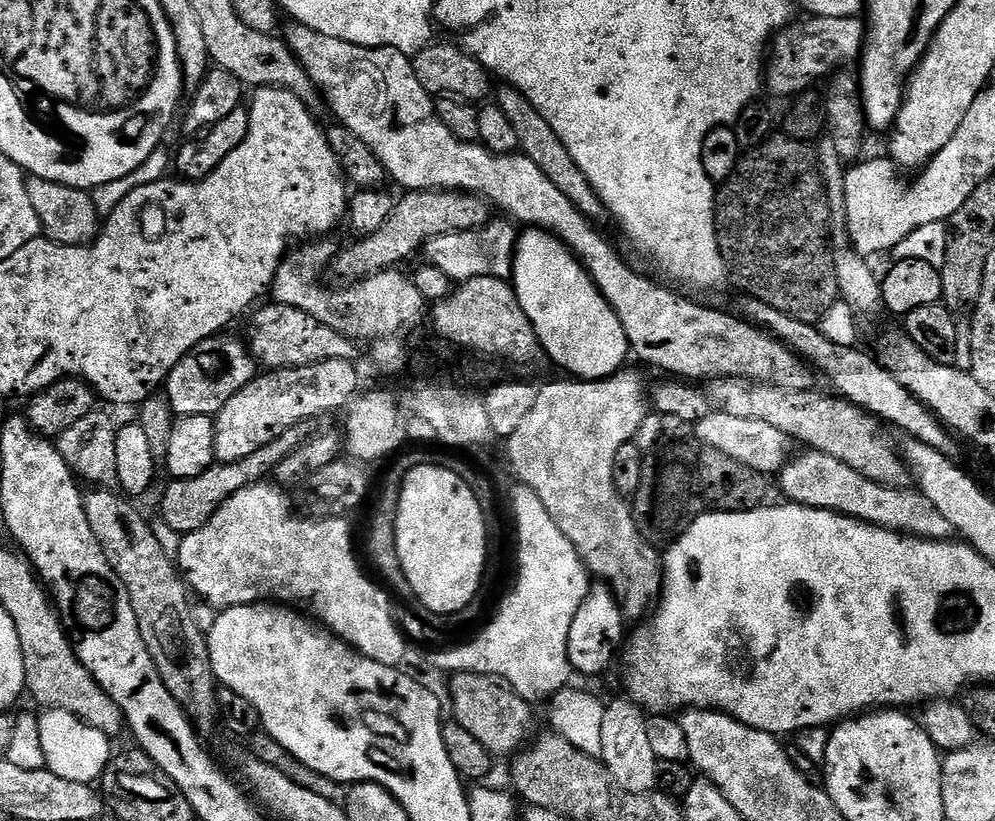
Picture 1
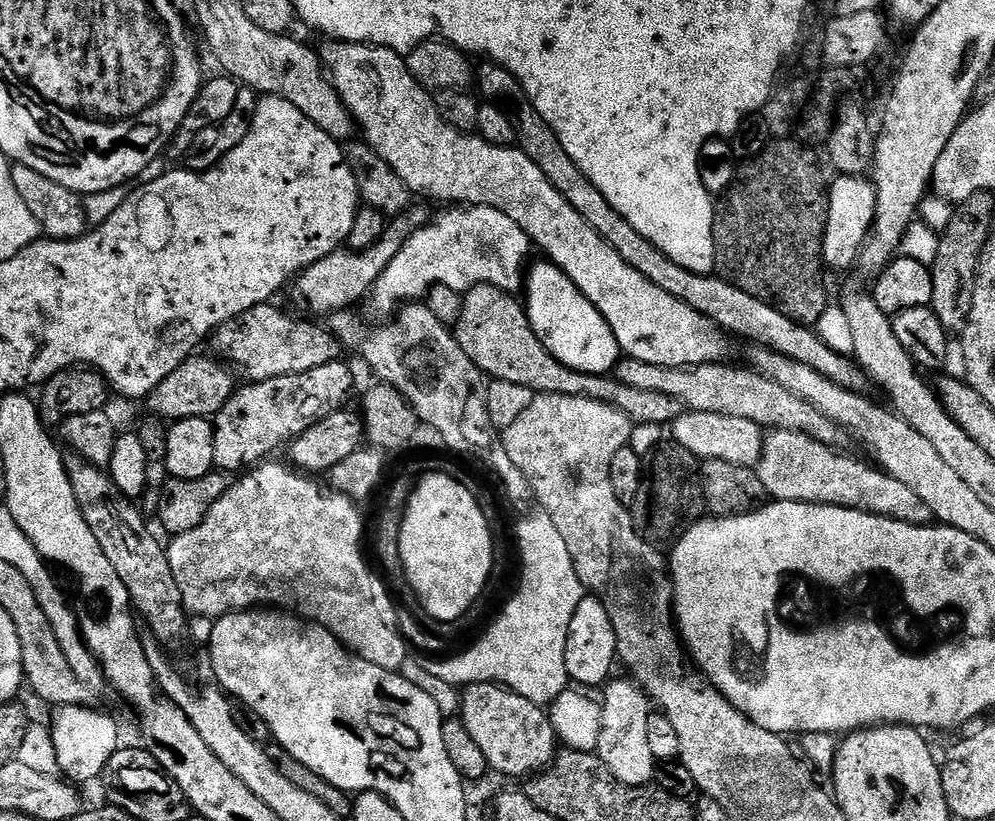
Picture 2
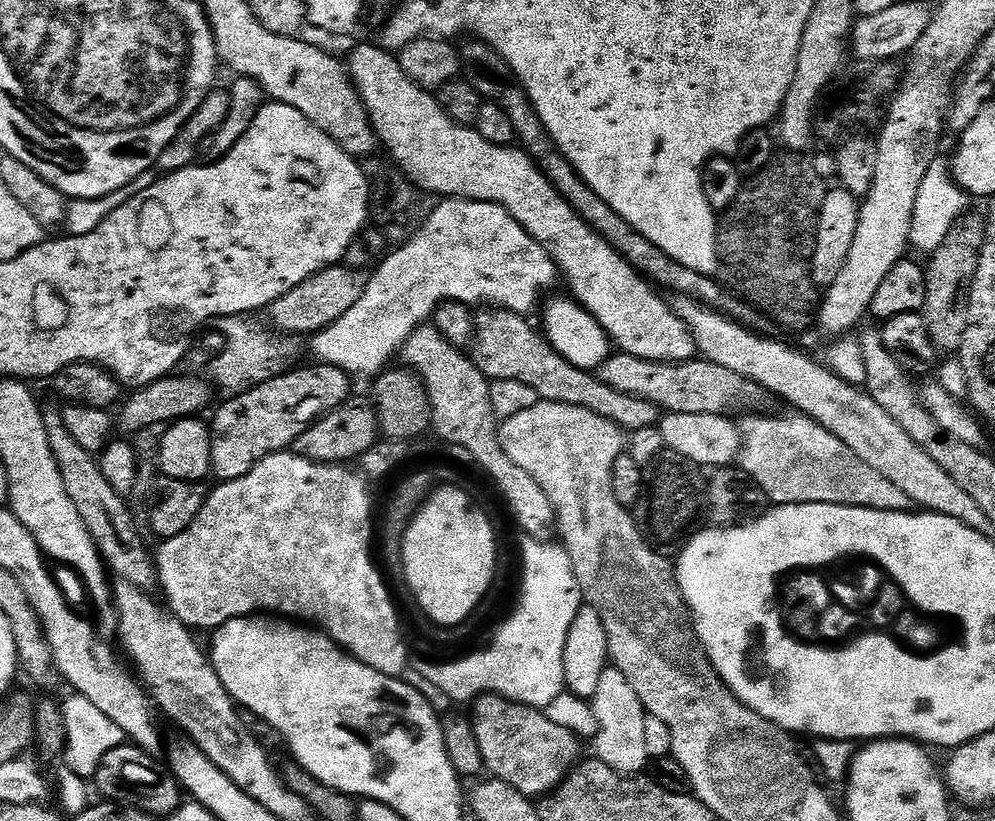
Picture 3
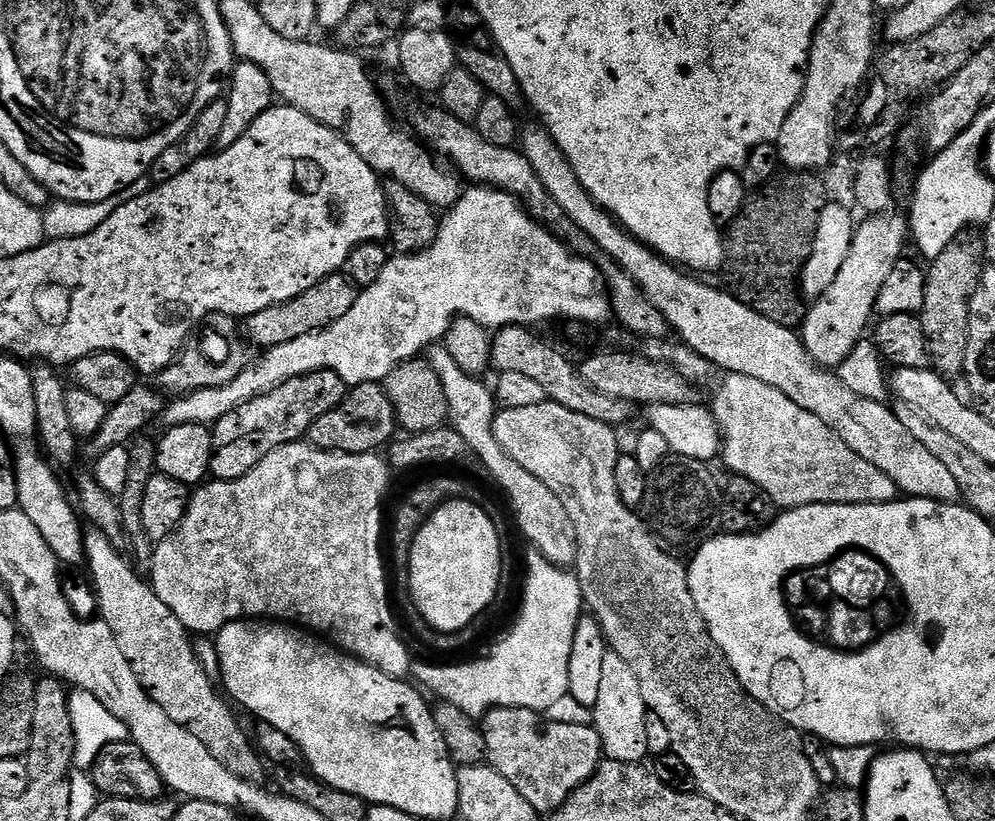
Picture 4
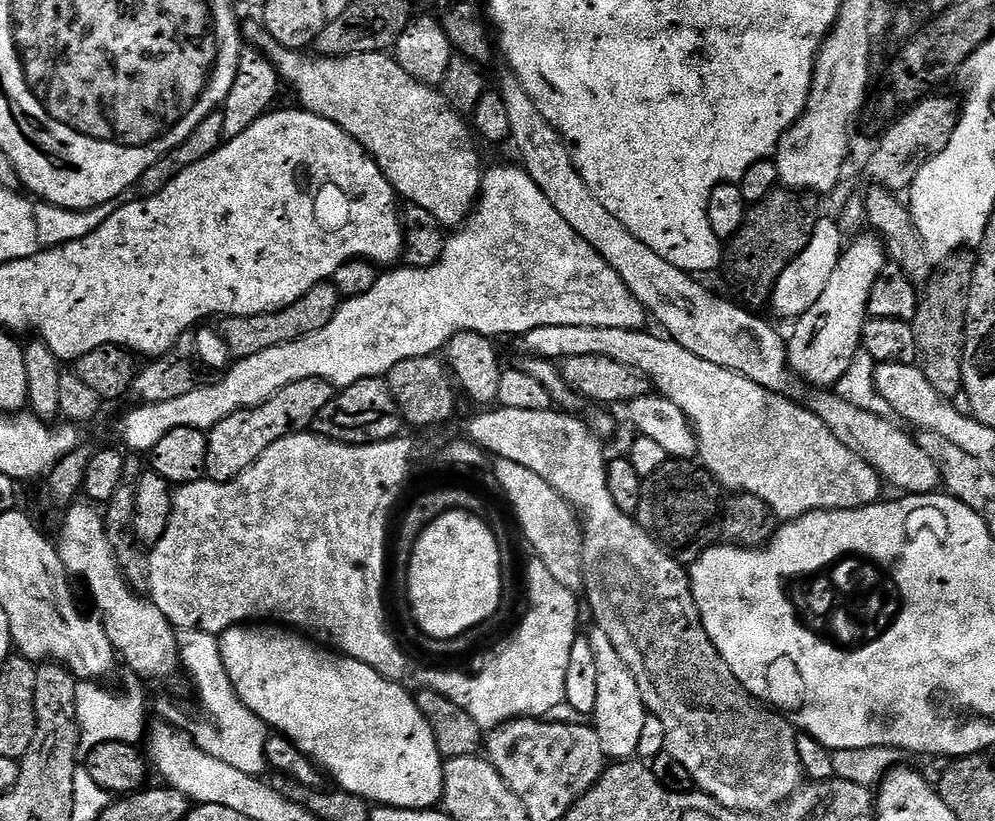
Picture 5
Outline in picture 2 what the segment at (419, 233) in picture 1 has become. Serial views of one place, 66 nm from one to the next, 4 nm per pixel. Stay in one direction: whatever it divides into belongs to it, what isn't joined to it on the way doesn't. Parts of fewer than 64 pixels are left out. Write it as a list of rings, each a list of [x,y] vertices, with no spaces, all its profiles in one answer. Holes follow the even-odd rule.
[[[413,206],[404,213],[397,216],[385,227],[382,238],[370,246],[370,250],[354,252],[351,250],[337,250],[330,253],[326,258],[314,262],[308,268],[303,269],[295,277],[296,284],[296,304],[300,308],[305,308],[308,312],[342,312],[351,309],[351,304],[356,304],[360,299],[367,297],[375,288],[378,278],[394,262],[398,250],[412,237],[412,233],[418,228],[423,228],[429,223],[430,215],[424,208]]]

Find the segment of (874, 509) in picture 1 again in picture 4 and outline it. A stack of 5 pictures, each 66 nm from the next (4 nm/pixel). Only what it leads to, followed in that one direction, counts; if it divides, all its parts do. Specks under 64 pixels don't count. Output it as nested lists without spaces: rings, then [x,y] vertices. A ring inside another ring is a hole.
[[[733,372],[721,375],[716,389],[712,392],[710,411],[720,427],[722,441],[722,461],[729,468],[729,473],[754,482],[776,504],[777,509],[801,508],[815,504],[889,504],[897,499],[896,484],[878,466],[870,466],[866,458],[858,458],[822,418],[814,418],[810,410],[802,410],[802,406],[794,406],[782,390],[774,390],[774,386],[766,386],[766,382],[758,382],[758,378],[746,378]]]

